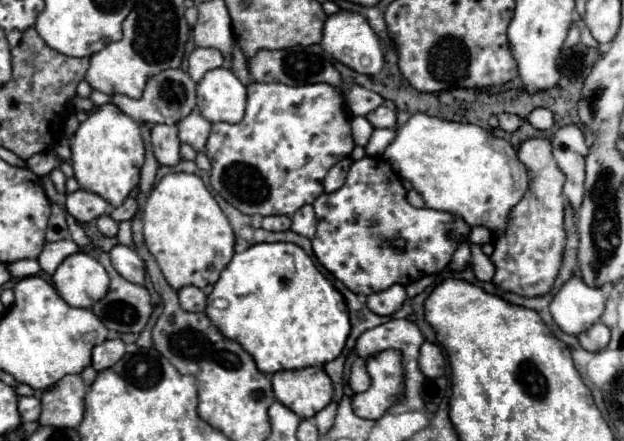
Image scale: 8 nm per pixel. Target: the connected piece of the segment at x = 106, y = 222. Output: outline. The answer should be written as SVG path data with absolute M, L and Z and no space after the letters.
M102 214L102 216L96 220L96 228L98 228L104 236L116 236L116 234L118 234L118 222L112 220L108 214Z

